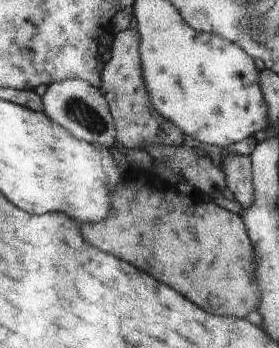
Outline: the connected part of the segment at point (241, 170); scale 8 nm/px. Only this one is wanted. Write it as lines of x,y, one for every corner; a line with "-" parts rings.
231,156
223,158
226,186
233,193
235,201
243,209
249,209
255,201
252,182
252,163
249,156

